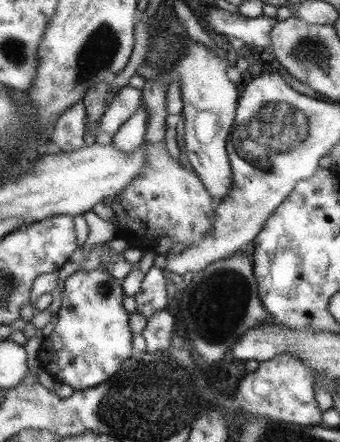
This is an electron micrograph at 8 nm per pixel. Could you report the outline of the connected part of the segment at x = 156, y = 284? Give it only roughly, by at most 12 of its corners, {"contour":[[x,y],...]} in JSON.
{"contour":[[159,263],[135,294],[136,311],[152,317],[168,307],[166,276]]}

